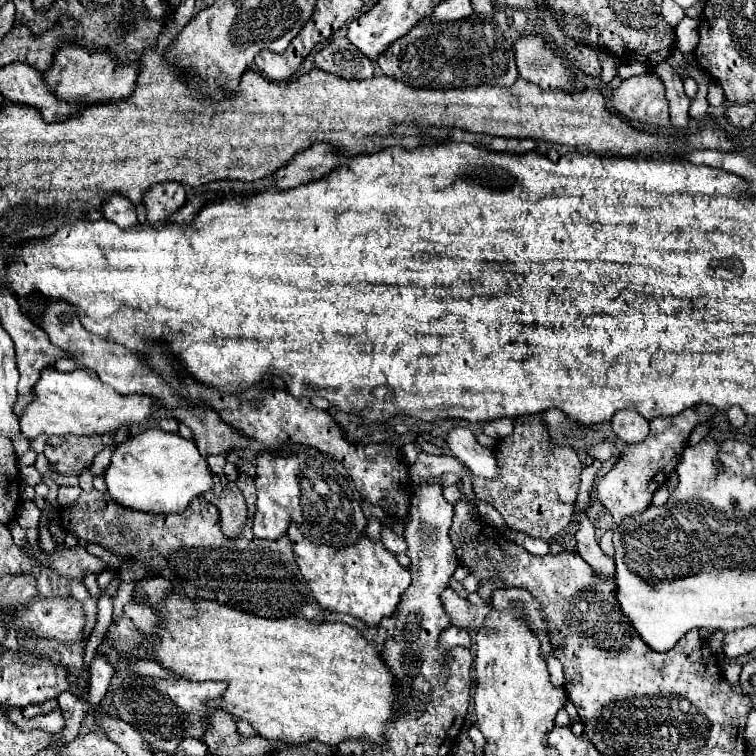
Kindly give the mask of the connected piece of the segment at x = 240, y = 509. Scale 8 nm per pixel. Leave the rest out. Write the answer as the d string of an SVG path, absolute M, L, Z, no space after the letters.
M229 481L221 497L217 497L213 491L205 493L203 497L219 507L223 535L229 539L235 539L247 521L247 505L245 505L245 497L241 495L239 487Z

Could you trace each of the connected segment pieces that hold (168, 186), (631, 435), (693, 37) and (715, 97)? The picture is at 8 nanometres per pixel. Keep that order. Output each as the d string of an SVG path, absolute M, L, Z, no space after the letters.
M157 183L143 195L147 221L151 225L167 221L179 207L185 205L185 189L181 183Z
M623 409L613 415L611 427L615 435L625 443L641 443L649 435L649 421L633 409Z
M683 17L683 21L675 27L675 37L677 37L677 47L681 53L689 53L697 47L699 43L699 33L697 33L697 21Z
M717 81L709 84L707 100L711 106L719 106L725 101L724 92Z

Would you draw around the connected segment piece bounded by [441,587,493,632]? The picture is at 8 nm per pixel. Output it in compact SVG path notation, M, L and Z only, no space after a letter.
M447 587L441 595L443 599L443 607L451 617L451 623L455 627L467 628L478 631L484 623L485 615L489 615L489 611L493 611L491 605L483 605L483 613L473 613L473 605L459 597L451 587Z

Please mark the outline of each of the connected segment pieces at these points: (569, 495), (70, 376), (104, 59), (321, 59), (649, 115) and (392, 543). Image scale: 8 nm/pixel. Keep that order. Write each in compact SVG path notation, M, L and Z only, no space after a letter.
M527 415L515 419L513 433L495 443L495 459L499 467L497 479L481 479L473 475L471 481L475 497L491 503L503 515L509 529L553 541L571 521L582 465L573 449L551 441L549 431L539 417L541 415Z
M53 367L43 369L33 387L33 401L21 413L21 431L27 439L39 435L103 435L115 433L123 425L143 425L149 415L159 407L147 395L121 395L101 379L91 377L87 371L61 373Z
M63 45L53 55L51 67L43 73L43 79L61 101L67 103L79 103L79 105L101 105L115 99L127 99L135 89L135 79L139 75L137 63L123 65L111 59L105 53L93 53L85 51L77 45Z
M337 37L317 51L315 67L345 79L369 79L375 69L373 61L361 55L361 51L357 51L357 47L353 47L345 37Z
M647 71L625 79L611 95L615 111L629 121L669 127L669 101L659 75Z
M387 525L383 531L381 531L381 535L383 535L383 545L385 545L385 549L391 553L391 555L397 555L397 553L403 553L405 551L405 541L403 541L403 537L399 537L399 535L395 535L393 531L391 531L391 525Z

